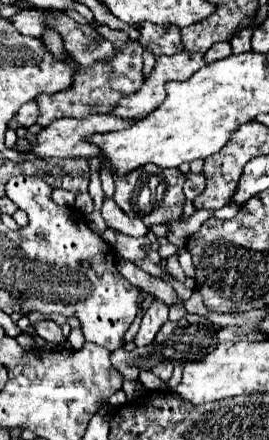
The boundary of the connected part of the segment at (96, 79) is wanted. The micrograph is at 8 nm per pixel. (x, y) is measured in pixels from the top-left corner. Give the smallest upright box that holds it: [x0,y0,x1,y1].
[38,40,144,126]

